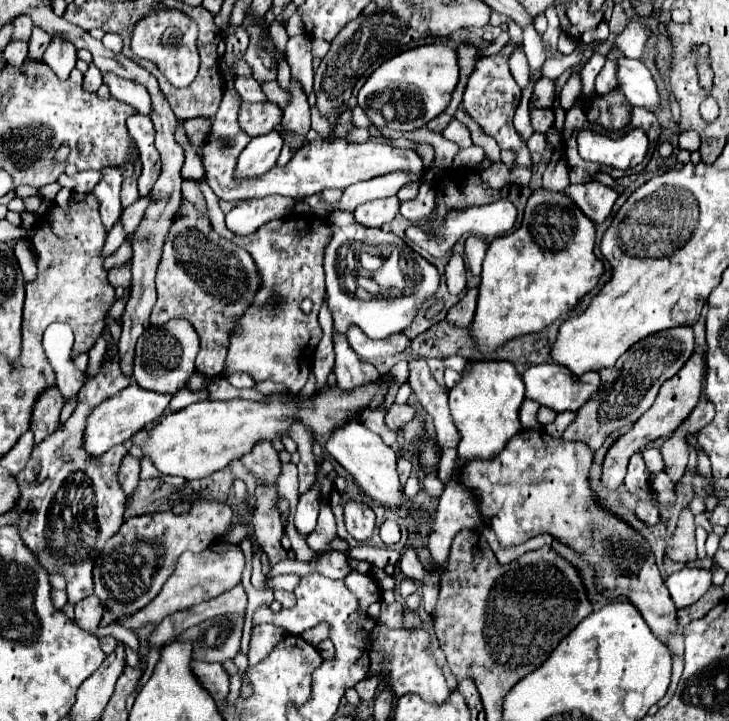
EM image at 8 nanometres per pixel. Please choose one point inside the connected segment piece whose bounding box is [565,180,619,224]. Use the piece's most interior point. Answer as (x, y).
(595, 199)

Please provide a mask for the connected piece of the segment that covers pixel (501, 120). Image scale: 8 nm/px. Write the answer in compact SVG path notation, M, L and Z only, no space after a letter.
M507 42L503 46L501 52L493 54L493 56L487 56L483 60L479 60L475 64L475 70L469 78L469 84L465 88L465 94L463 94L463 108L465 112L481 126L481 130L487 134L487 136L493 136L497 140L497 144L501 148L509 148L509 150L515 150L517 152L517 164L514 166L532 167L532 160L530 152L527 146L523 146L523 140L521 136L515 132L513 128L513 112L519 104L519 98L521 98L521 88L517 86L517 82L513 80L511 72L509 72L509 56L513 52L513 46L515 42Z

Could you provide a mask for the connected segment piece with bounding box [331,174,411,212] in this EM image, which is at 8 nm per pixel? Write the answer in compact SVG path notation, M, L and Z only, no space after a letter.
M385 174L383 178L371 178L367 182L357 182L343 190L343 196L337 204L331 204L333 210L343 210L343 212L355 212L357 206L377 200L377 198L387 198L395 196L403 184L411 182L411 174Z

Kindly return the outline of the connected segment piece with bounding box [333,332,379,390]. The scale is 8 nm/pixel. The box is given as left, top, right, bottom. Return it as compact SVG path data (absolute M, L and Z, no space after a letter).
M333 332L333 348L335 348L335 366L333 372L337 374L337 384L343 390L353 390L363 382L371 382L371 378L379 378L379 372L373 364L363 362L355 350L349 346L347 336Z

